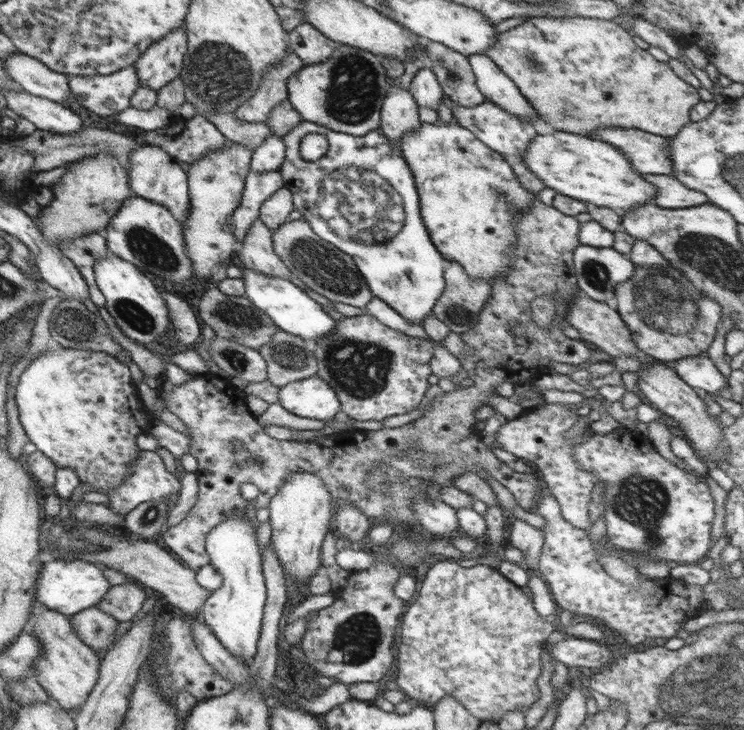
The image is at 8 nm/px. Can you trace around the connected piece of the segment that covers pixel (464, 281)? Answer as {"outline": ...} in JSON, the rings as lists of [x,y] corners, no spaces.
{"outline":[[[458,262],[449,263],[443,276],[445,289],[434,305],[433,314],[444,322],[452,332],[466,334],[476,326],[480,312],[490,300],[492,284],[482,280],[482,278],[470,278]]]}

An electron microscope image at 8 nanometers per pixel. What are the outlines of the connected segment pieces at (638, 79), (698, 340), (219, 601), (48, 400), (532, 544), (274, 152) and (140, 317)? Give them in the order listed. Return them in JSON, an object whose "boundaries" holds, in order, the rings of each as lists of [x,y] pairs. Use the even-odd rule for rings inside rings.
{"boundaries":[[[[530,17],[508,31],[500,33],[495,38],[493,46],[487,49],[484,55],[490,58],[492,62],[499,66],[500,70],[514,81],[514,84],[520,89],[520,92],[530,101],[530,104],[537,110],[537,114],[554,128],[556,131],[569,132],[570,134],[579,134],[588,137],[588,134],[596,132],[598,128],[624,128],[638,129],[650,134],[656,134],[663,137],[676,136],[683,126],[691,122],[690,110],[701,99],[698,95],[698,89],[684,82],[682,78],[676,76],[676,73],[666,62],[658,62],[646,50],[642,50],[633,42],[632,34],[628,33],[624,27],[618,25],[615,20],[598,20],[597,18],[588,17]]],[[[635,266],[632,278],[615,288],[616,306],[636,346],[658,359],[669,362],[706,354],[724,314],[722,306],[704,296],[674,267]]],[[[250,516],[224,519],[208,534],[206,540],[206,553],[210,555],[210,564],[222,575],[223,583],[208,596],[208,600],[201,607],[200,616],[222,642],[222,646],[232,656],[244,660],[244,664],[249,665],[258,650],[267,594],[257,542],[256,522]]],[[[54,346],[32,359],[19,377],[16,405],[20,423],[38,451],[48,456],[57,469],[73,468],[81,484],[104,494],[118,488],[131,474],[128,467],[141,456],[136,437],[150,434],[155,419],[142,403],[126,364],[110,354],[62,346]]],[[[516,519],[512,525],[512,532],[508,542],[510,546],[524,551],[523,567],[538,574],[538,563],[540,560],[541,548],[544,545],[544,532],[531,526],[522,519]]],[[[276,134],[268,136],[258,148],[254,149],[250,161],[250,170],[256,174],[278,171],[286,156],[283,138]]],[[[110,251],[106,258],[96,261],[93,272],[96,284],[105,296],[108,314],[114,318],[114,322],[125,336],[144,345],[164,336],[172,329],[168,305],[160,295],[159,288],[136,265],[118,258]]]]}

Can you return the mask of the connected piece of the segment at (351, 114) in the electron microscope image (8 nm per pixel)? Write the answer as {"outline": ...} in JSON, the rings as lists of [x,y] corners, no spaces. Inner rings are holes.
{"outline":[[[338,45],[337,50],[334,50],[332,57],[327,62],[302,66],[288,78],[286,86],[288,101],[306,121],[339,133],[364,136],[372,130],[381,130],[380,108],[385,95],[390,92],[391,82],[390,78],[386,76],[386,70],[382,66],[380,58],[352,46]]]}

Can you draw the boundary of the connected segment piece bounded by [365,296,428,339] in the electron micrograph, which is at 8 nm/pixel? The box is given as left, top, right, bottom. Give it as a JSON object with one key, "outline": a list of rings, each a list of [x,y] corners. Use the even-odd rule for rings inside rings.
{"outline":[[[372,296],[372,300],[370,300],[365,307],[370,315],[386,324],[386,326],[394,328],[394,330],[398,330],[398,332],[402,332],[402,334],[408,334],[408,336],[412,336],[412,338],[428,339],[423,323],[408,321],[408,319],[398,314],[394,308],[388,306],[388,304],[381,298],[378,298],[378,296]]]}

